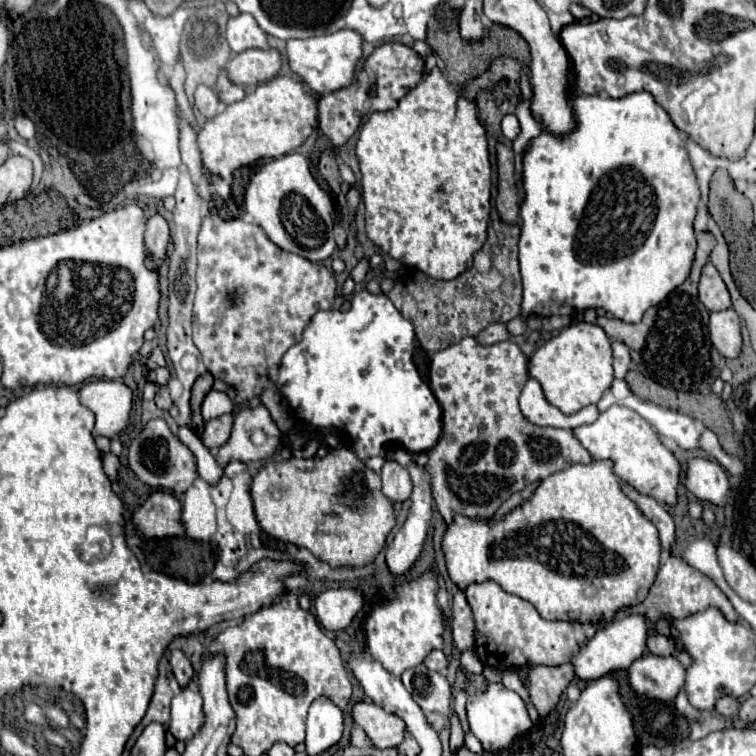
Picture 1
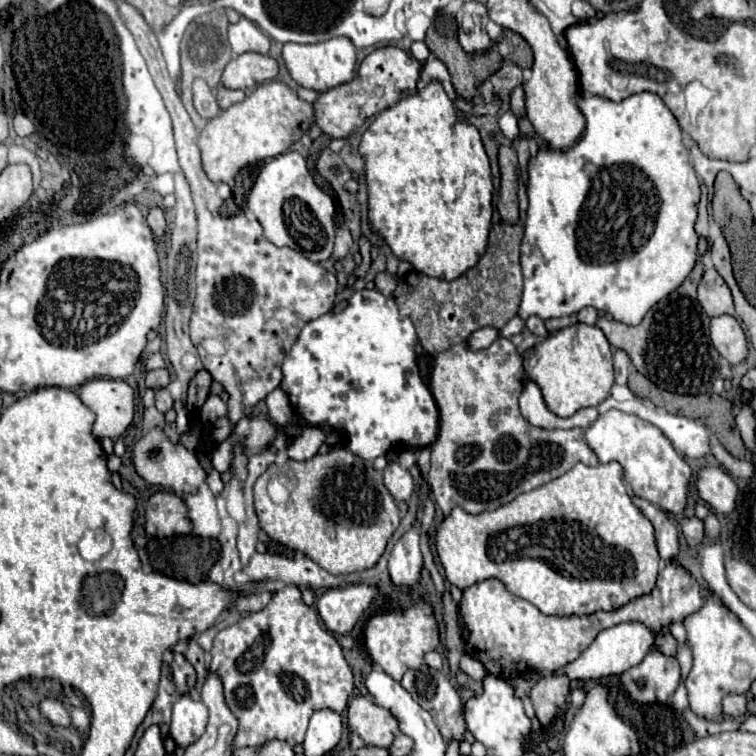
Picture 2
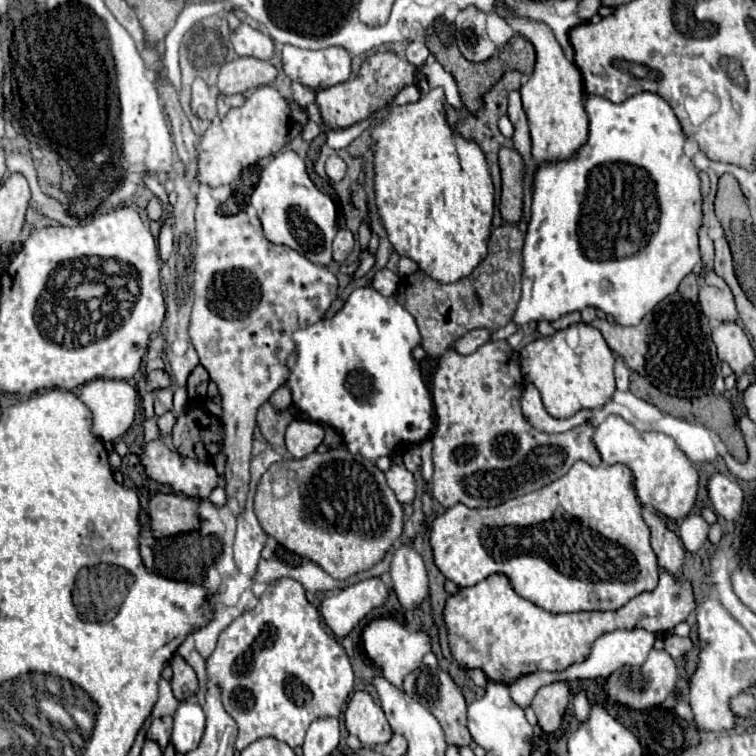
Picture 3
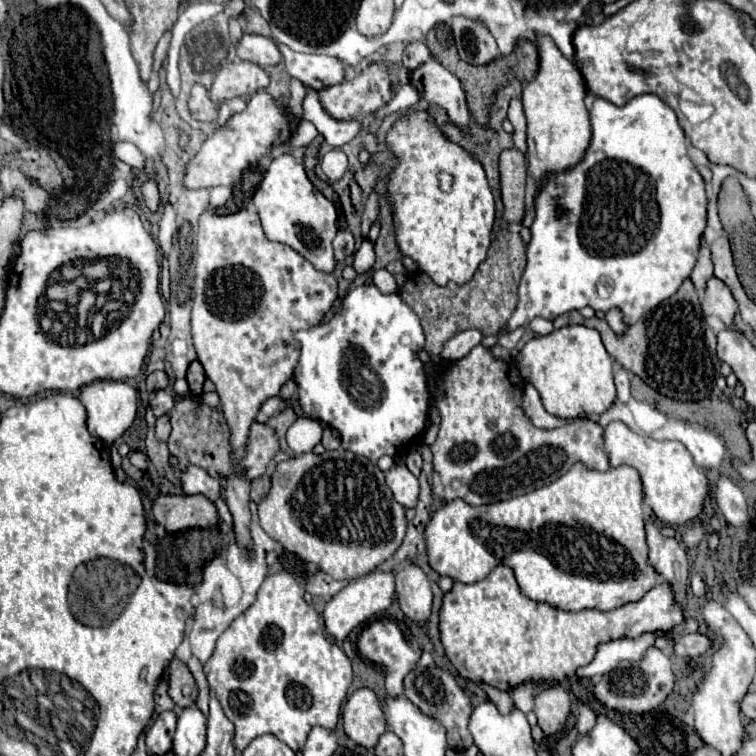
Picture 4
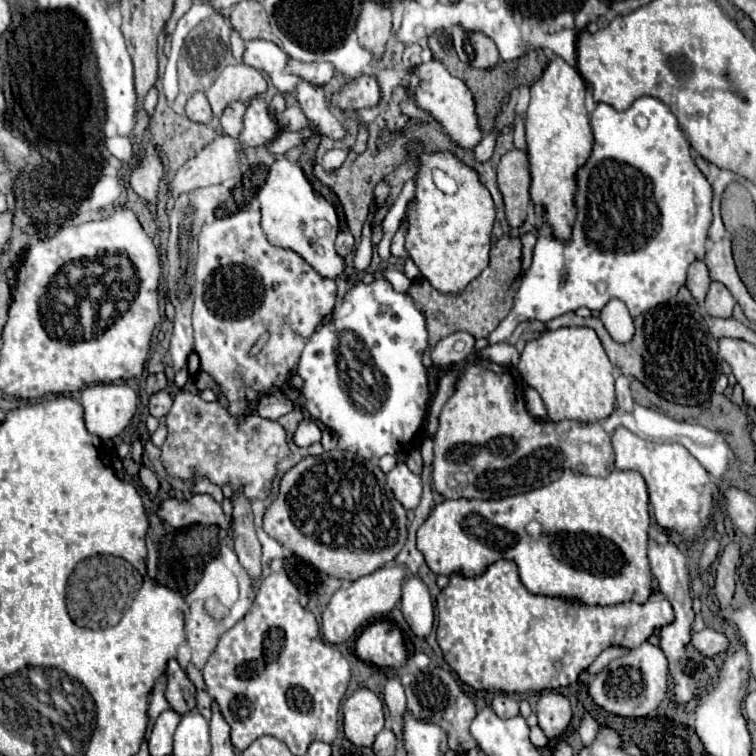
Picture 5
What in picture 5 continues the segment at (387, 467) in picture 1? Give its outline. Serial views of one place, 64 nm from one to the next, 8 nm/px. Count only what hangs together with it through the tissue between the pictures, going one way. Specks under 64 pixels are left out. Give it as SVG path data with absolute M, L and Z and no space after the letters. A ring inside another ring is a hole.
M400 462L390 474L388 474L388 486L394 492L396 500L406 508L414 510L422 496L422 482L416 474L408 470L404 462Z

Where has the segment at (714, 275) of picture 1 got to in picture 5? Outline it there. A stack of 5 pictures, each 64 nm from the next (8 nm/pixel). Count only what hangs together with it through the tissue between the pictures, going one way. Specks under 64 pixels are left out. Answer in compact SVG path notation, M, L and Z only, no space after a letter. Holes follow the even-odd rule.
M720 282L710 284L708 296L706 296L706 312L710 316L730 318L734 304L736 304L736 300L734 300L734 296L728 292L728 288L724 284L720 284Z

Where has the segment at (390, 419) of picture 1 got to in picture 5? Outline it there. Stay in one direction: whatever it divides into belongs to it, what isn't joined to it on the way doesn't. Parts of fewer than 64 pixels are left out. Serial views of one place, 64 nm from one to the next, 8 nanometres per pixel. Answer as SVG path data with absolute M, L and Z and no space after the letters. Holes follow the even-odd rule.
M378 278L370 284L358 282L342 298L342 304L334 312L334 320L318 328L306 342L306 348L298 362L298 374L304 378L306 410L312 418L318 418L328 430L338 434L338 448L348 450L366 460L378 460L384 454L398 454L428 414L428 380L422 356L428 350L426 320L412 296L396 292L392 284ZM350 330L354 338L342 342L342 334Z

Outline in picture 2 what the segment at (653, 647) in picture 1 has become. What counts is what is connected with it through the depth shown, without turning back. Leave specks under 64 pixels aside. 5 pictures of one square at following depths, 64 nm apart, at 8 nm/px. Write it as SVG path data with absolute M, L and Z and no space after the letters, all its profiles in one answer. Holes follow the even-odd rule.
M656 634L656 646L666 656L676 656L678 640L672 634Z

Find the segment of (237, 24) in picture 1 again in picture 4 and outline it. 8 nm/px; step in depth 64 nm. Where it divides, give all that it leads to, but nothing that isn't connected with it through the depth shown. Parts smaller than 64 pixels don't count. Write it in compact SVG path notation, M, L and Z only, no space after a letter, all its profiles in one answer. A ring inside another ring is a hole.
M244 34L238 46L238 56L246 62L254 62L260 66L278 66L282 64L282 52L274 44L274 40L254 34Z

